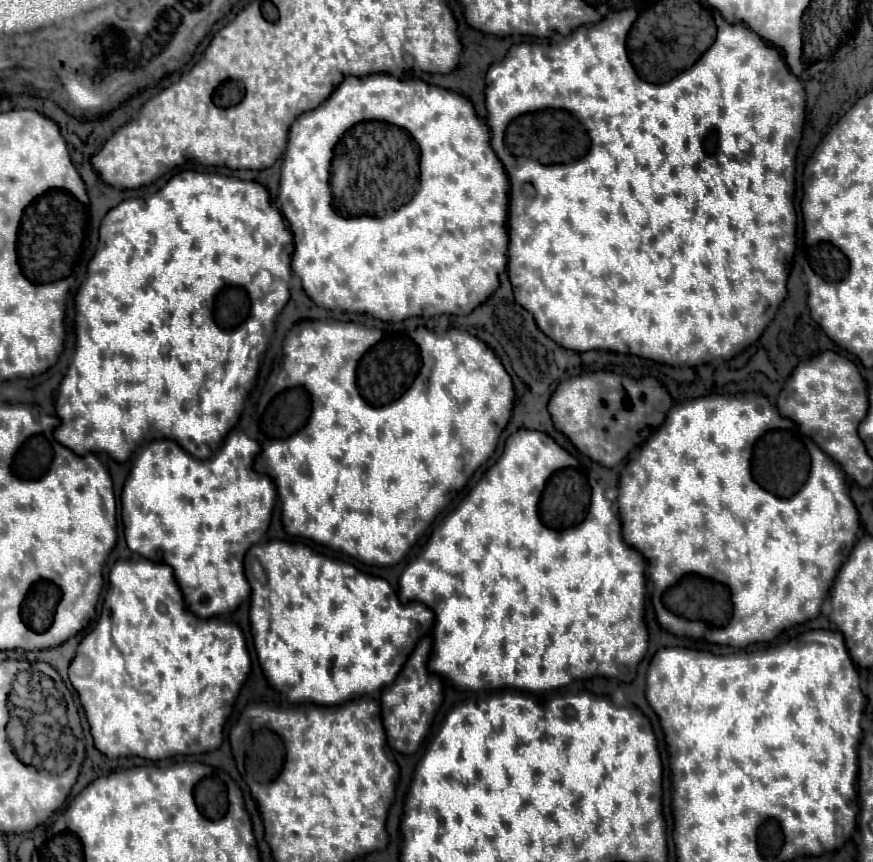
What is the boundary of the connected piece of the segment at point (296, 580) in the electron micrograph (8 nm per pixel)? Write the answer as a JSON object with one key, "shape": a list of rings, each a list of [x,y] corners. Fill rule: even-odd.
{"shape":[[[272,540],[268,544],[254,544],[246,558],[244,558],[244,568],[246,568],[246,578],[252,586],[252,606],[250,606],[250,622],[252,622],[252,634],[254,634],[254,646],[258,652],[258,660],[260,666],[264,670],[264,676],[268,678],[268,682],[284,692],[292,702],[314,702],[320,706],[338,706],[344,704],[348,700],[354,700],[358,696],[364,694],[374,694],[378,688],[384,688],[388,684],[394,682],[394,678],[398,676],[400,668],[406,664],[406,658],[412,654],[412,650],[416,648],[416,644],[420,642],[420,638],[426,636],[426,632],[434,626],[434,612],[422,602],[408,602],[408,606],[404,606],[394,590],[392,596],[392,586],[378,576],[370,576],[362,570],[358,570],[354,564],[344,562],[344,560],[334,560],[328,558],[320,552],[316,552],[312,546],[302,544],[302,542],[288,542],[288,540]]]}

